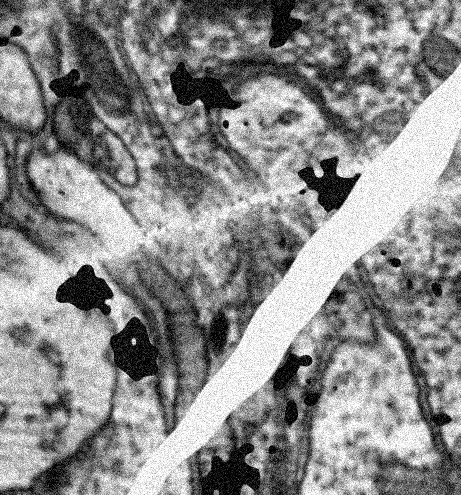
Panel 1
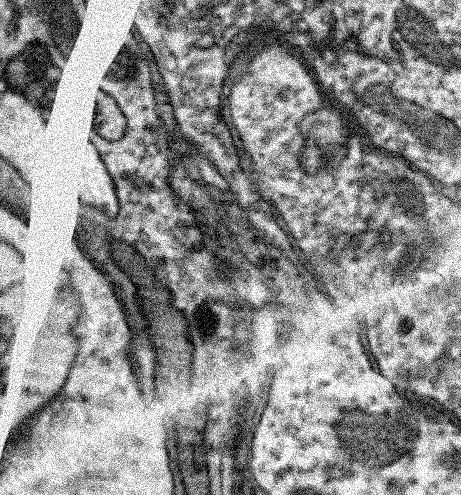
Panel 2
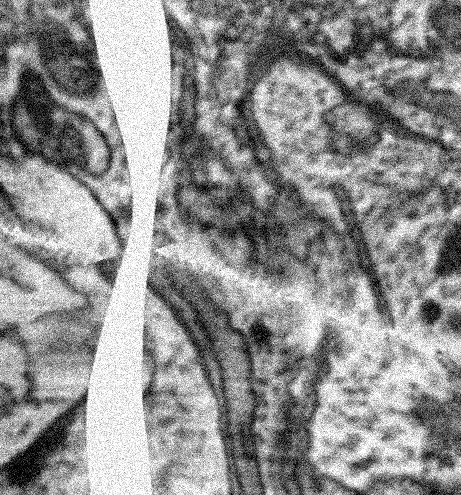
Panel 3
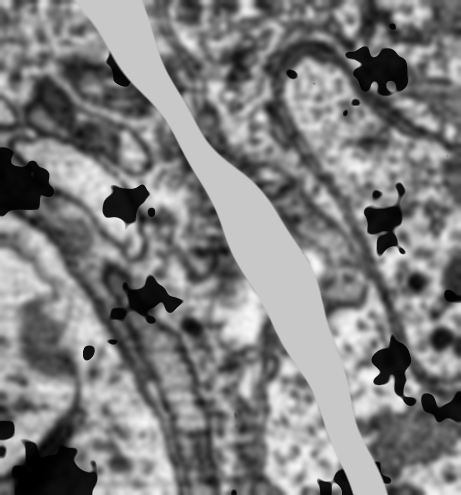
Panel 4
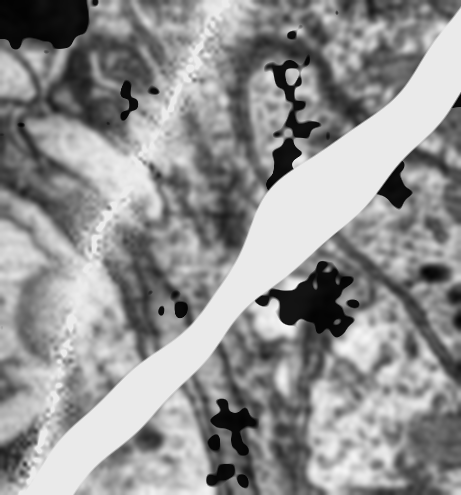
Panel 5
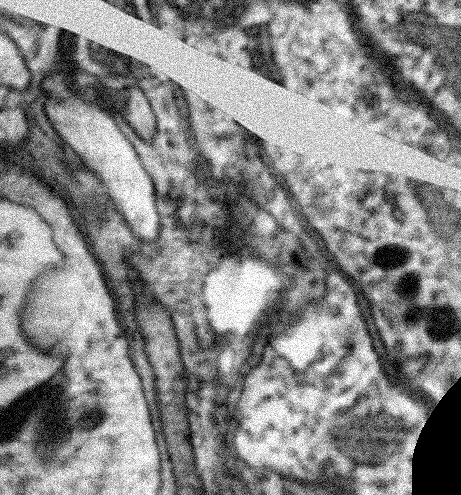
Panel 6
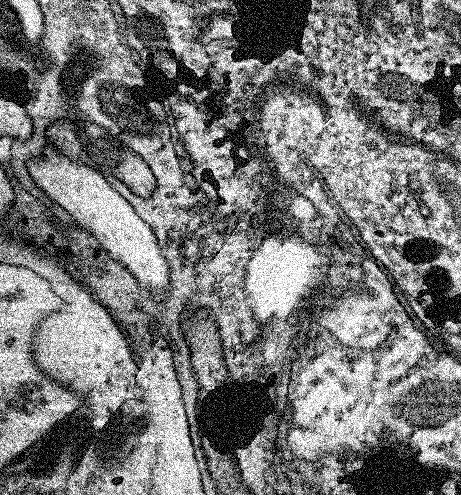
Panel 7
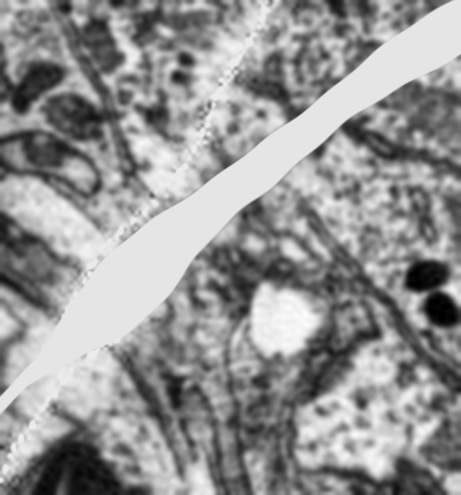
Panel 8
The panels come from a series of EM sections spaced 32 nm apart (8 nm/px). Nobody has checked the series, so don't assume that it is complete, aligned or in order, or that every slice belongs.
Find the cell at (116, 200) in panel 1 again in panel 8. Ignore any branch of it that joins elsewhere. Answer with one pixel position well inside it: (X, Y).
(43, 213)

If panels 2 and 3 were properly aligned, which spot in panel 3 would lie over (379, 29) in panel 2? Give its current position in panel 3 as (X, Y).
(412, 28)

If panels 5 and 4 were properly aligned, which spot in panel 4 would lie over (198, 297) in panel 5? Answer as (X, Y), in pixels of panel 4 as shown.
(189, 331)

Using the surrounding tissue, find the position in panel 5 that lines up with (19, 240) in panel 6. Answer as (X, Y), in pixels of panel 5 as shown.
(0, 247)

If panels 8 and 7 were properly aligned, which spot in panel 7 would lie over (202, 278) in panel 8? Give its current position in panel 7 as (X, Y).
(207, 253)

